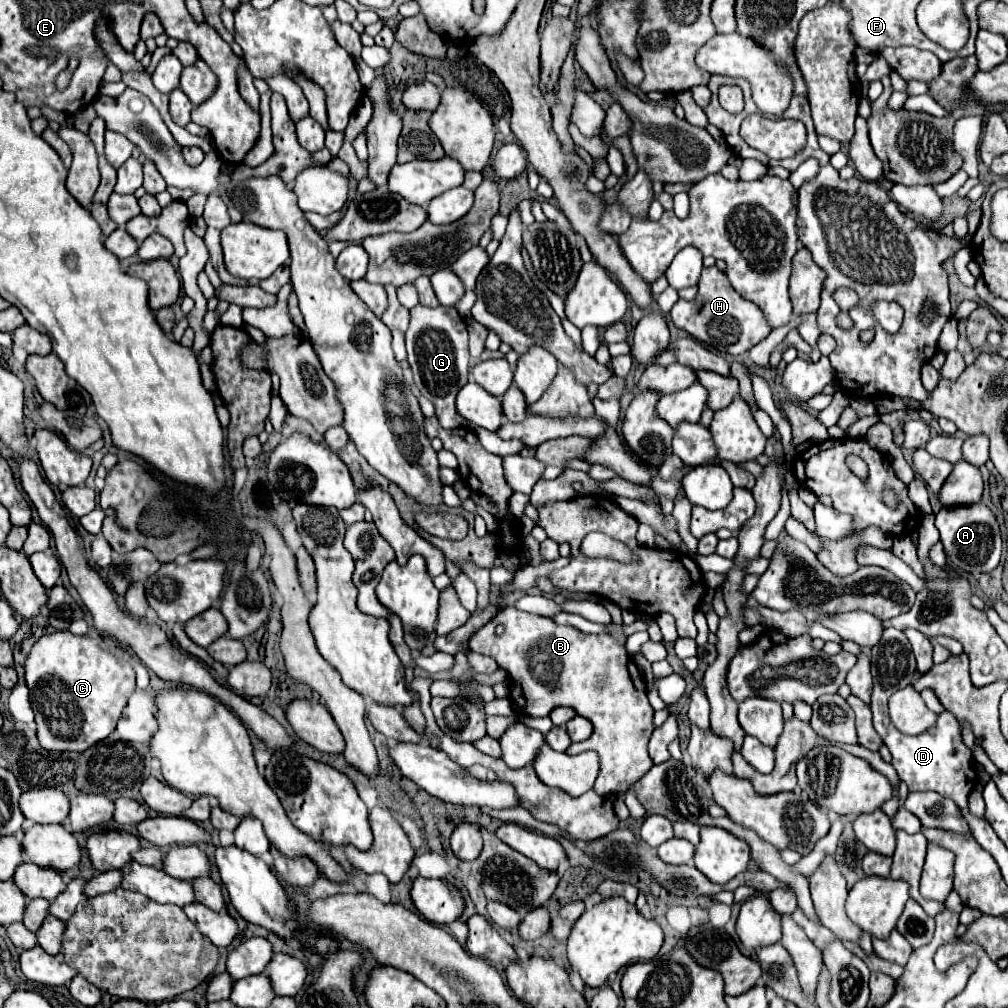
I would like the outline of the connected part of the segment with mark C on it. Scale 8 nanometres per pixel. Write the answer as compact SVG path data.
M55 631L43 635L25 661L25 679L37 723L37 737L47 751L83 751L105 739L117 725L131 693L135 691L135 671L125 657L125 649L109 645L101 635L73 635Z

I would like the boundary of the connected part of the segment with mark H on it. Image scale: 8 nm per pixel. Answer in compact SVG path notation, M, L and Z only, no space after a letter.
M705 267L699 279L699 293L693 301L679 299L671 313L671 321L687 331L693 339L711 345L713 349L727 355L741 355L749 351L753 345L763 341L771 329L767 329L767 321L763 321L763 313L759 307L743 301L743 297L731 287L727 275L717 267Z

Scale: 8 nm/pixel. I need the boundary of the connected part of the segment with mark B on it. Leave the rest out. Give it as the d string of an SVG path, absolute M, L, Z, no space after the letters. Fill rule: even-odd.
M503 609L471 637L469 645L471 651L493 657L499 667L511 675L513 685L509 685L509 695L523 707L525 715L543 717L549 715L551 709L563 705L573 707L595 725L591 739L572 743L566 753L579 755L589 749L599 753L601 773L593 787L597 795L625 793L629 785L651 769L653 761L647 753L647 743L655 729L655 711L649 705L647 683L633 659L607 633L591 635L571 625L557 625L549 617ZM497 625L505 627L503 635L495 635ZM589 667L599 667L599 677L595 677L593 671L589 673Z

